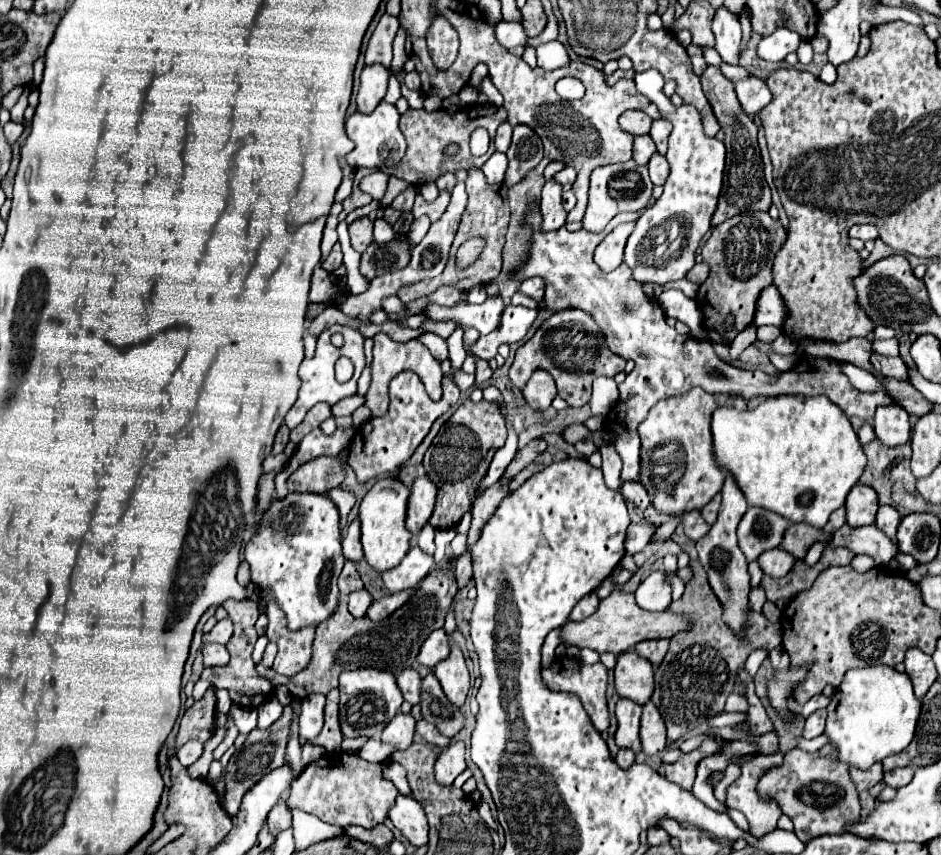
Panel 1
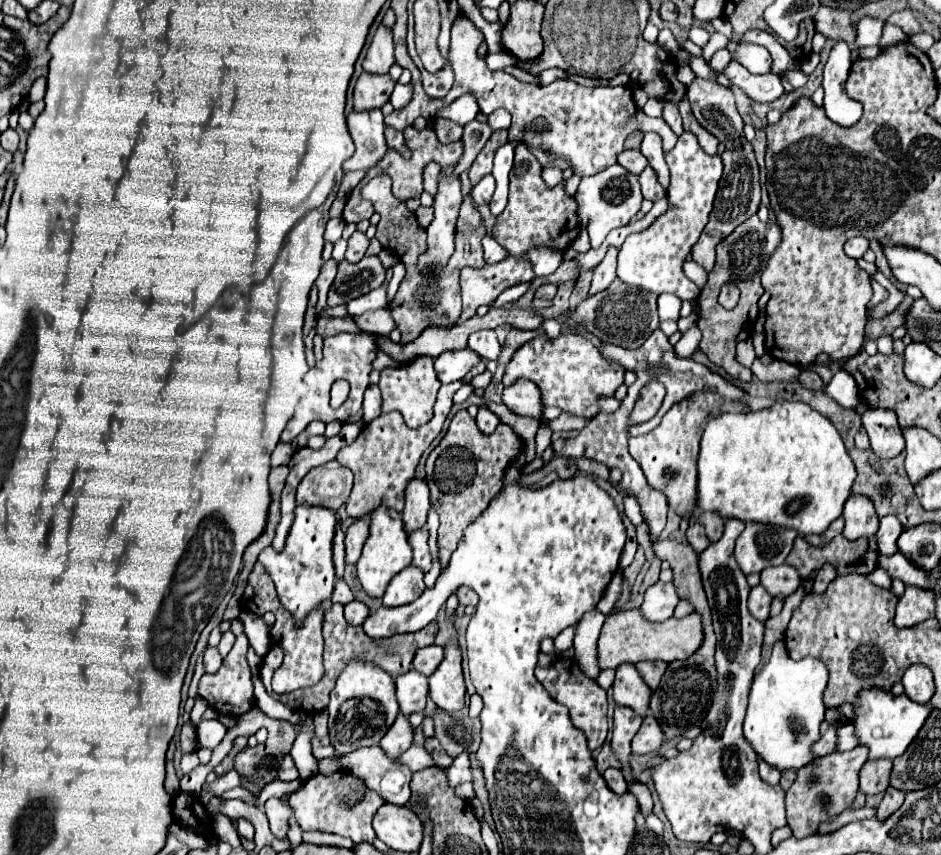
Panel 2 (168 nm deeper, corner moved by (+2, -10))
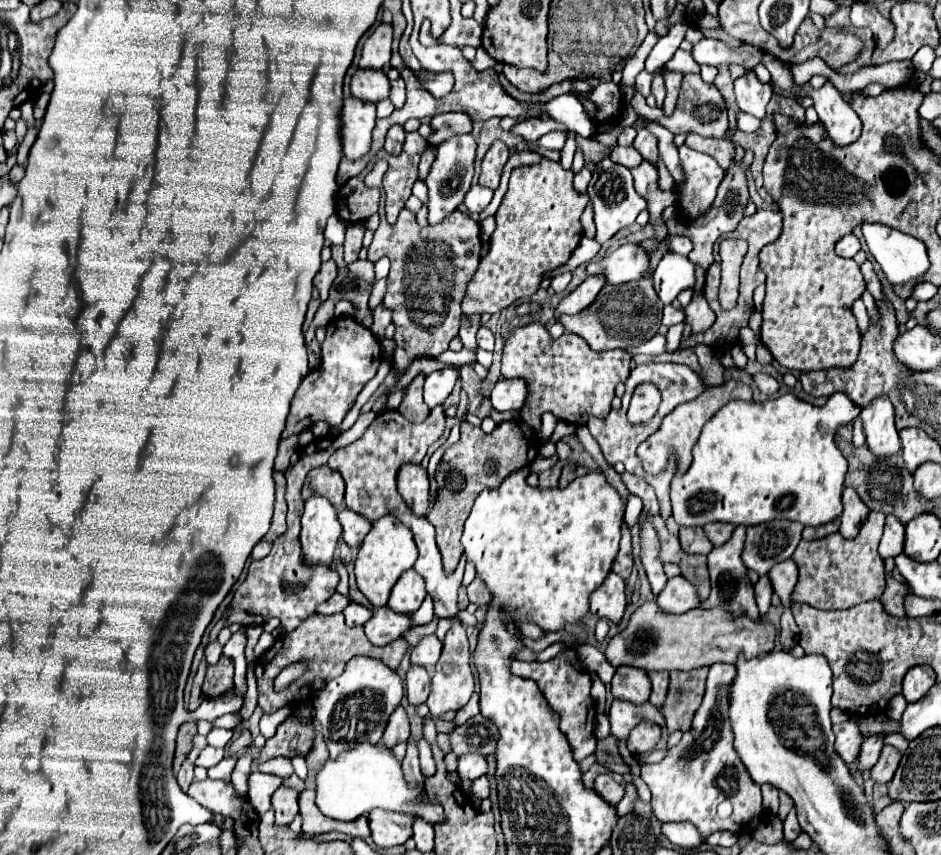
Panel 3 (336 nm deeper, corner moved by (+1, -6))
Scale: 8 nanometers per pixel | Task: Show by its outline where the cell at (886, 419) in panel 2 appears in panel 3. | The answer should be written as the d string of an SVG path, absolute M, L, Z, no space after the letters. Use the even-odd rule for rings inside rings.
M880 396L860 412L866 444L876 456L894 456L900 452L900 436L894 428L894 408L888 396Z

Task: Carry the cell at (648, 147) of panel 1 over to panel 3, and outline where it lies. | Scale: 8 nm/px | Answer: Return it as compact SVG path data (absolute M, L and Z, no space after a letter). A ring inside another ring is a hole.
M614 146L614 152L610 152L610 160L616 164L622 164L626 168L636 168L642 162L642 156L636 152L636 148Z

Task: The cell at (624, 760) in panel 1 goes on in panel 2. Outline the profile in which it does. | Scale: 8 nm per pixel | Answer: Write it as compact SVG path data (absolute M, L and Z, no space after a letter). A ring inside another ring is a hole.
M607 768L605 772L603 772L603 778L605 778L605 782L607 782L607 786L615 792L615 794L625 794L627 792L627 782L625 782L625 778L623 778L623 774L621 774L621 770L615 770L615 768Z

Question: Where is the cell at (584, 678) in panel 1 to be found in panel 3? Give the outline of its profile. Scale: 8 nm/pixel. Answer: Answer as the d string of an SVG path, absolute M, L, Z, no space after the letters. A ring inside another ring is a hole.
M566 650L548 662L514 662L512 672L538 682L548 704L560 714L560 730L570 740L574 758L580 762L586 756L590 756L598 746L598 738L594 736L596 704L594 704L594 698L590 696L590 686L592 686L590 674L578 660L576 650Z

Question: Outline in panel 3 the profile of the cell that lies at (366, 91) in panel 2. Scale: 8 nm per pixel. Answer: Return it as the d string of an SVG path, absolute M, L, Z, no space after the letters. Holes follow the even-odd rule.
M358 70L350 82L352 94L364 102L380 102L390 94L390 82L384 70Z

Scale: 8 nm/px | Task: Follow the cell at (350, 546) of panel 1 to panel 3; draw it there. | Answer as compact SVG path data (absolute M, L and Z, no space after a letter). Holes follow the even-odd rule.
M344 508L344 510L338 512L338 520L340 520L342 528L344 528L342 540L344 540L348 546L352 546L352 548L360 546L362 540L364 540L364 536L366 536L366 534L370 532L370 528L372 528L372 522L370 522L370 520L366 520L364 516L360 516L360 514L356 514L356 512L348 510L348 508Z

